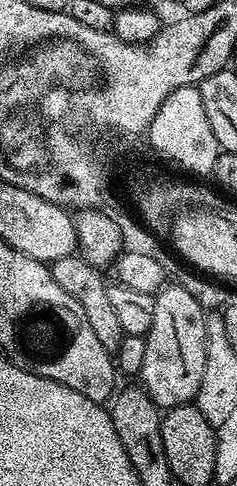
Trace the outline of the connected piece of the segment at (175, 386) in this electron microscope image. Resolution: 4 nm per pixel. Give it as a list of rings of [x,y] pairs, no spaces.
[[[165,285],[154,298],[154,325],[150,325],[146,336],[146,362],[140,370],[139,382],[161,409],[191,404],[206,369],[208,319],[204,306],[184,287]]]

